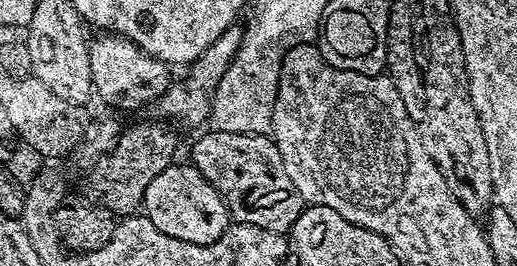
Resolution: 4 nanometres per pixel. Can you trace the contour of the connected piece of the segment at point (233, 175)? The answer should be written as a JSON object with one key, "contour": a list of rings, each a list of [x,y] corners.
{"contour":[[[212,128],[210,132],[196,139],[189,161],[219,192],[227,204],[230,220],[286,234],[303,214],[305,203],[301,199],[301,191],[293,187],[293,179],[289,179],[285,171],[281,151],[274,140],[265,133],[234,133],[217,128]]]}

